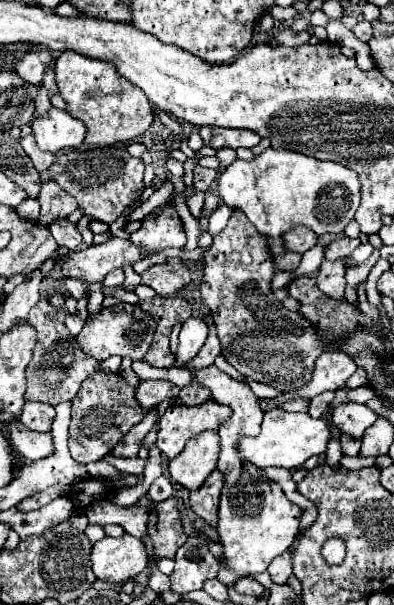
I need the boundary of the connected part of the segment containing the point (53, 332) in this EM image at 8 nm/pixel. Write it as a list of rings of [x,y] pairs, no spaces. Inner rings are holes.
[[[33,308],[29,312],[27,322],[37,330],[37,344],[25,372],[27,374],[25,400],[39,400],[53,406],[57,406],[59,402],[71,402],[81,382],[89,378],[89,374],[95,374],[99,370],[99,362],[83,354],[81,346],[77,346],[77,340],[67,334],[67,328],[61,320],[51,320],[45,314],[41,314],[39,308]]]

